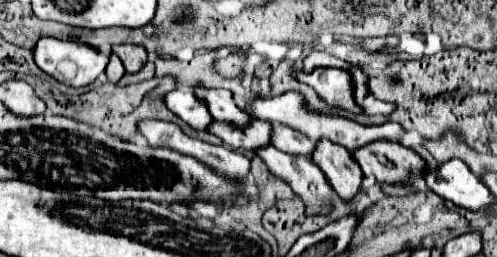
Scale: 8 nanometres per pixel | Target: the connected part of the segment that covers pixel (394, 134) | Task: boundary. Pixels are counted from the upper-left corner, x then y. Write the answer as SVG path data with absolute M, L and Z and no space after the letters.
M286 91L286 93L280 93L276 97L254 99L244 109L246 109L246 113L252 115L252 119L262 119L262 121L270 121L270 123L284 123L284 125L290 125L290 127L302 131L312 143L316 143L318 139L330 139L332 143L344 145L348 151L354 151L354 149L370 143L370 141L382 141L382 139L384 141L398 141L398 135L404 131L398 123L392 123L392 121L386 121L382 125L360 125L360 123L346 119L346 117L340 117L340 115L328 115L328 113L312 111L306 105L304 95L296 93L296 91Z

